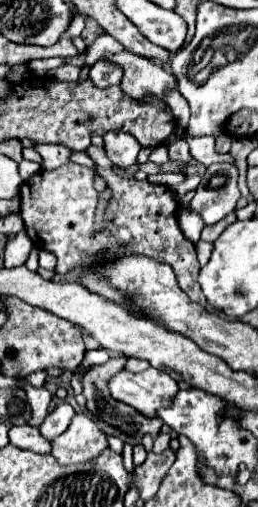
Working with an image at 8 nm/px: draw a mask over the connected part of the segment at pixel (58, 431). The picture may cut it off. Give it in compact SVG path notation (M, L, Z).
M60 403L40 425L40 433L52 441L54 437L62 435L62 431L66 431L66 427L70 425L70 419L74 417L74 409L68 403Z

